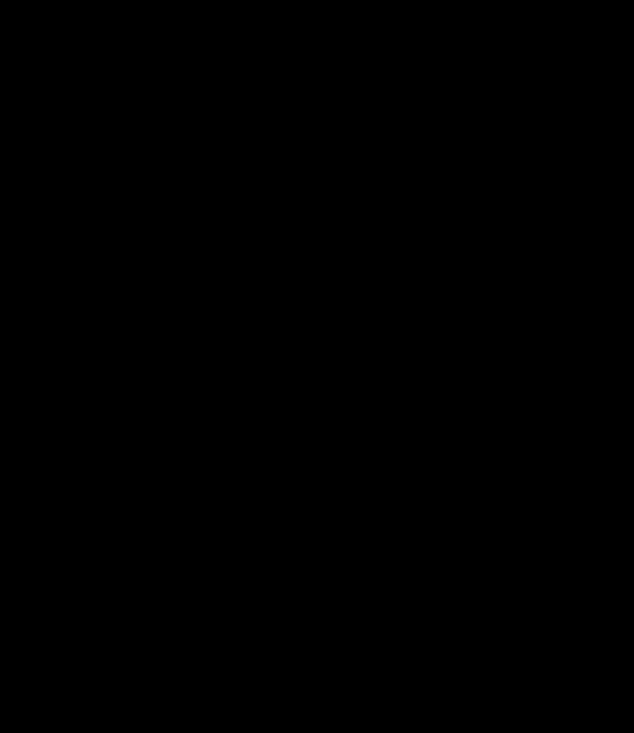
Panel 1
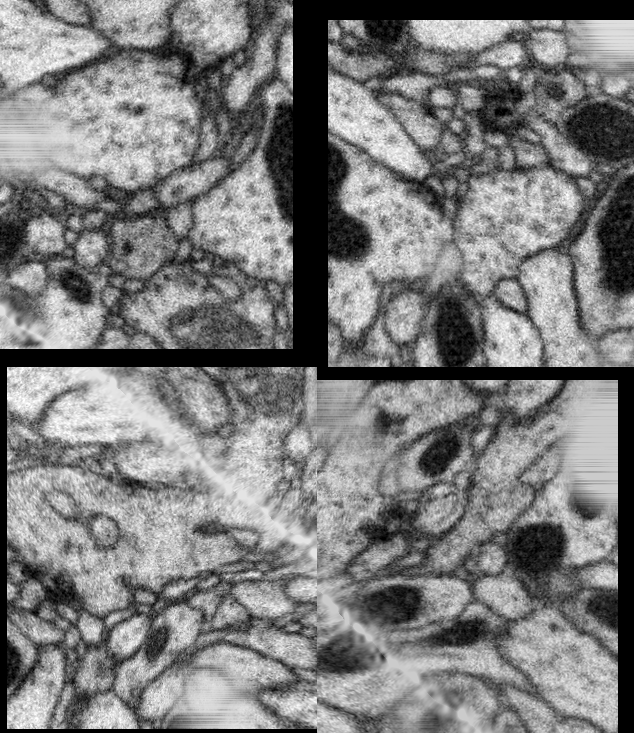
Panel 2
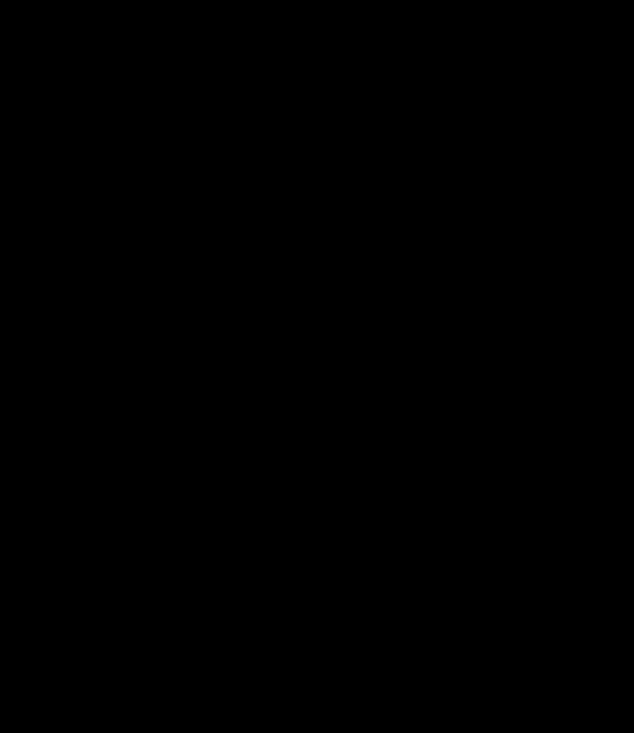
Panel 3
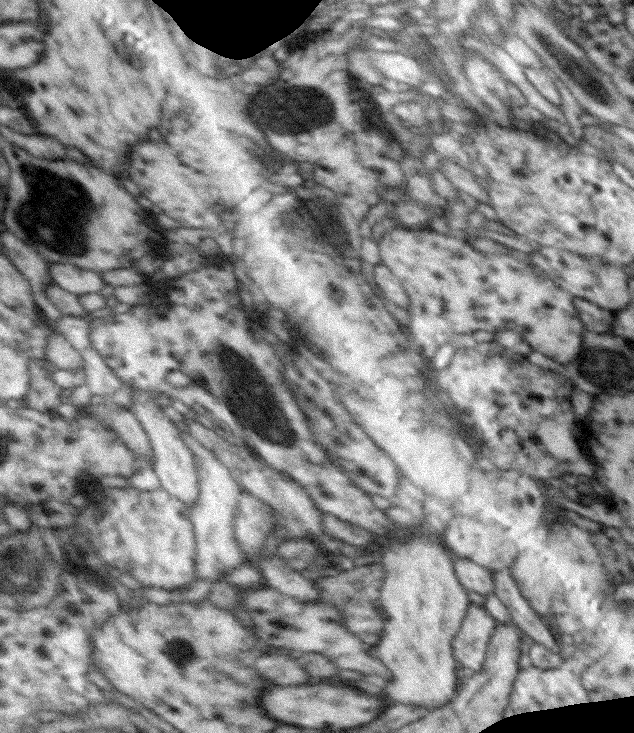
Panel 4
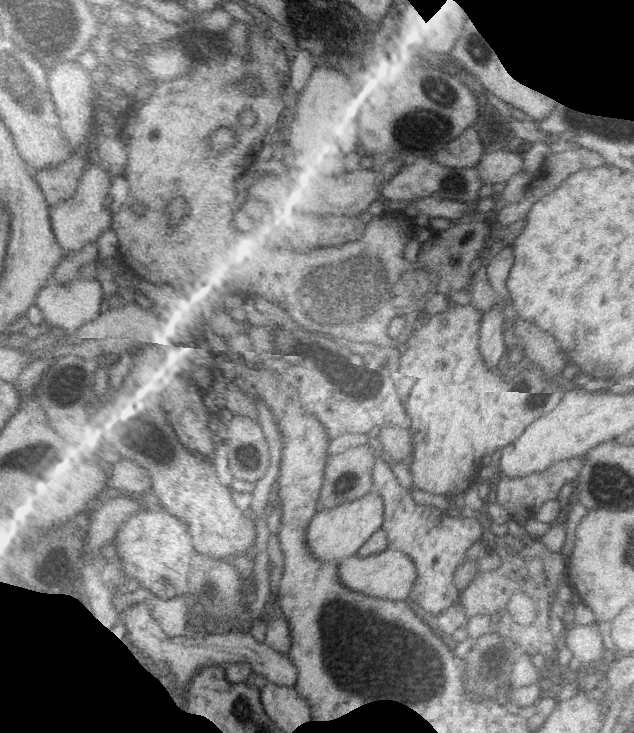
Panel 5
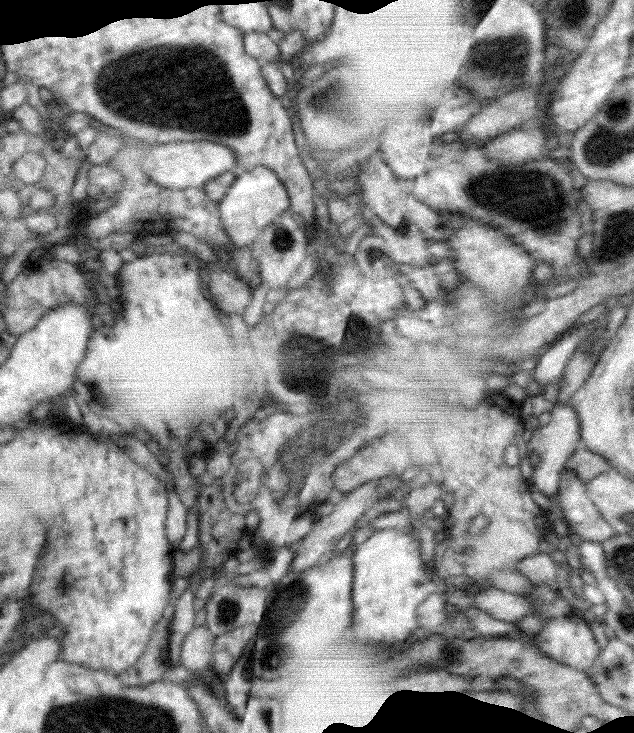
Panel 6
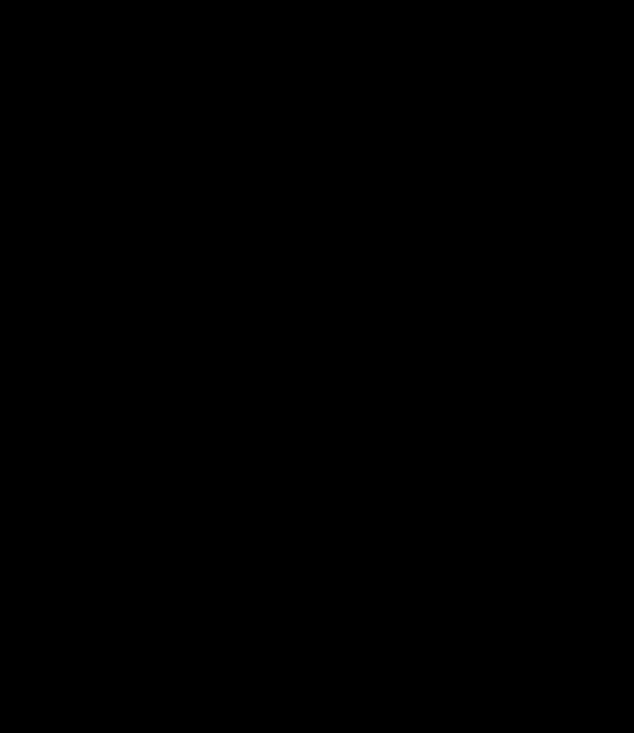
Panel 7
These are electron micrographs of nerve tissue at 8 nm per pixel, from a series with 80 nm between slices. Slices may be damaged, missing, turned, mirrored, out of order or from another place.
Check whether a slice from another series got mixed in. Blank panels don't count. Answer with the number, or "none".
4

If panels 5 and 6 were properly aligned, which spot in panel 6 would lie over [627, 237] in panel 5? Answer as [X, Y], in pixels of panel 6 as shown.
[78, 581]

